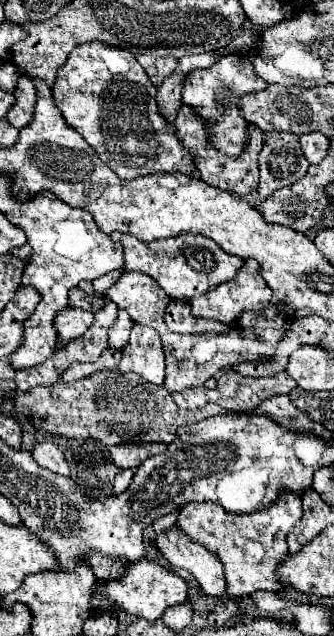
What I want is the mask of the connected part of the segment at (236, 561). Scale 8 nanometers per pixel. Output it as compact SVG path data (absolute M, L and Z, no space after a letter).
M281 495L277 503L271 503L269 509L255 511L249 515L233 515L217 503L185 503L177 517L177 527L185 531L187 537L201 543L219 557L225 569L227 595L251 595L255 591L273 591L279 593L285 585L279 581L277 569L287 557L287 535L293 531L295 523L301 519L301 497L299 495Z

